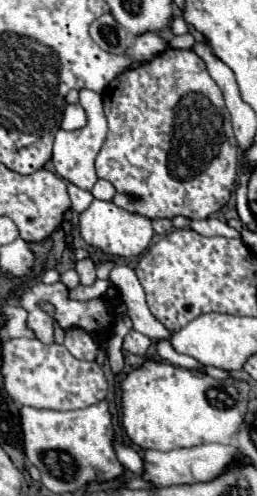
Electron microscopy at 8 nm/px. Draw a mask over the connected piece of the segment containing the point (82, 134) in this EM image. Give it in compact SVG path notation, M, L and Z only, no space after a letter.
M81 89L79 91L79 103L87 113L87 127L77 129L77 131L59 131L55 135L55 145L53 145L53 165L55 165L55 173L61 175L63 179L75 183L77 187L91 191L97 179L95 173L95 157L99 153L99 149L105 143L107 137L107 121L103 115L103 103L101 103L101 95L89 89Z

